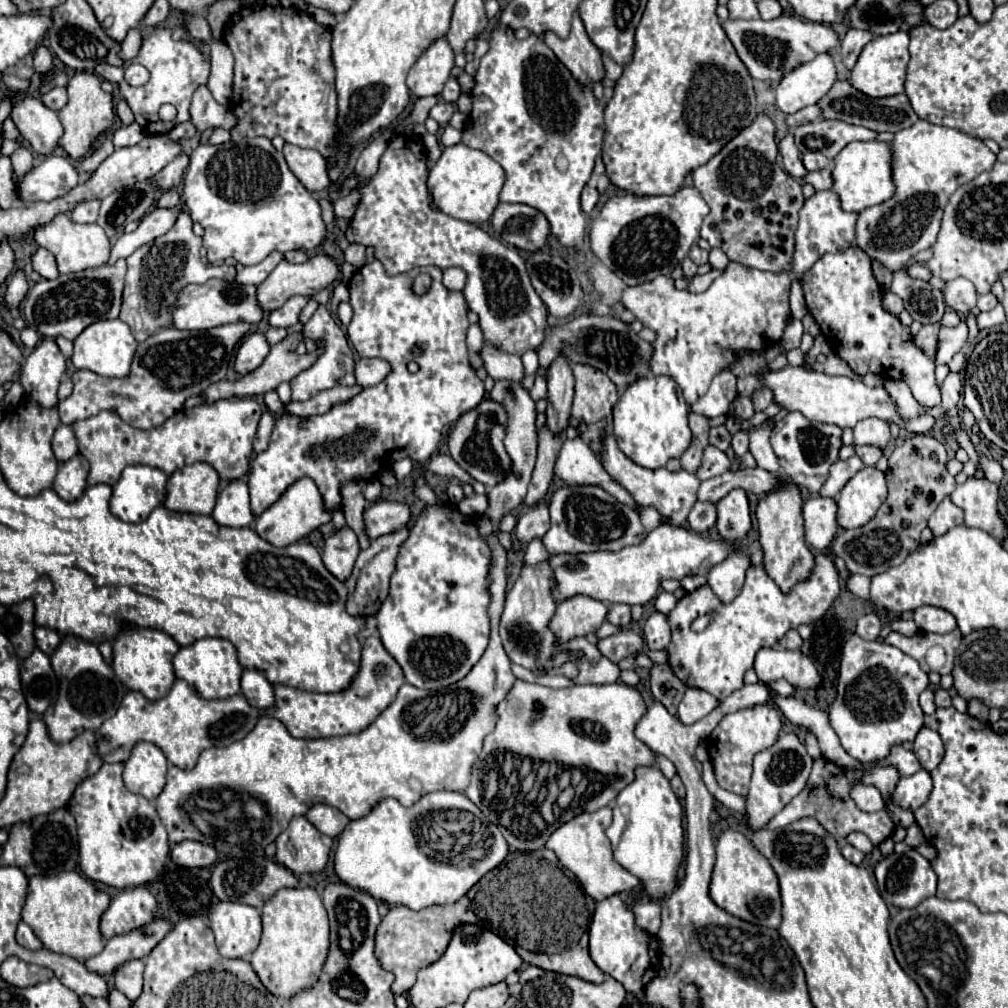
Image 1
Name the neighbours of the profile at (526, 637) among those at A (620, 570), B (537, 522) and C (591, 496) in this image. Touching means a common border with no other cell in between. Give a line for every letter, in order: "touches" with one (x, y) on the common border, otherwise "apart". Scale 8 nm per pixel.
A: touches (553, 577)
B: touches (532, 539)
C: touches (545, 547)

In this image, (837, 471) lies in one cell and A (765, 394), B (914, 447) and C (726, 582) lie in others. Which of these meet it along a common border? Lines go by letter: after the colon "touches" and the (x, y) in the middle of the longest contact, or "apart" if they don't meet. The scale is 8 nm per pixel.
A: apart
B: apart
C: apart

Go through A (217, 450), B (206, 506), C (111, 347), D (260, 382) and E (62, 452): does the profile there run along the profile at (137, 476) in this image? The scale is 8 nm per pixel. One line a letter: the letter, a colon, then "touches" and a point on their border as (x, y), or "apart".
A: touches (142, 464)
B: touches (166, 489)
C: apart
D: apart
E: apart

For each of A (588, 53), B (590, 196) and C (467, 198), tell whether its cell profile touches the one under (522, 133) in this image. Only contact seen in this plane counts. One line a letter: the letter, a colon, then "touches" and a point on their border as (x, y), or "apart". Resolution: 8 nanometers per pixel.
A: touches (563, 64)
B: touches (580, 202)
C: touches (493, 159)

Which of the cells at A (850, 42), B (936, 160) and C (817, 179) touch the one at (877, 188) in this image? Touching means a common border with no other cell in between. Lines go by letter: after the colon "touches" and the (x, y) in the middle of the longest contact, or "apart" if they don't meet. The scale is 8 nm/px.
A: apart
B: touches (891, 179)
C: touches (831, 177)

